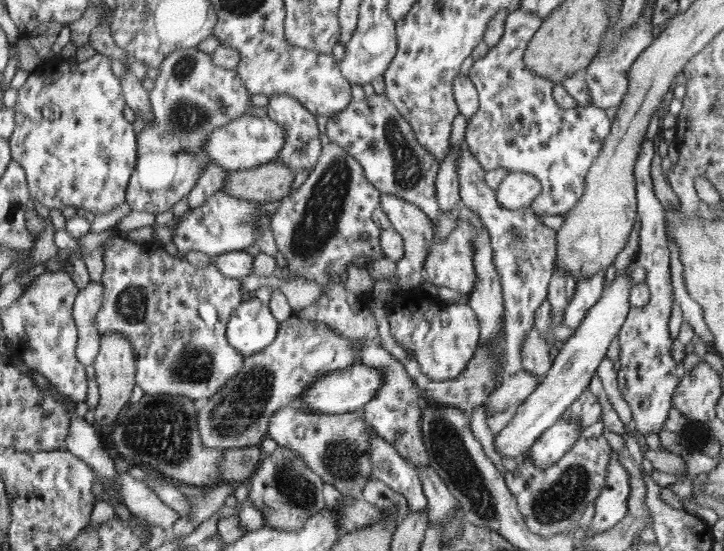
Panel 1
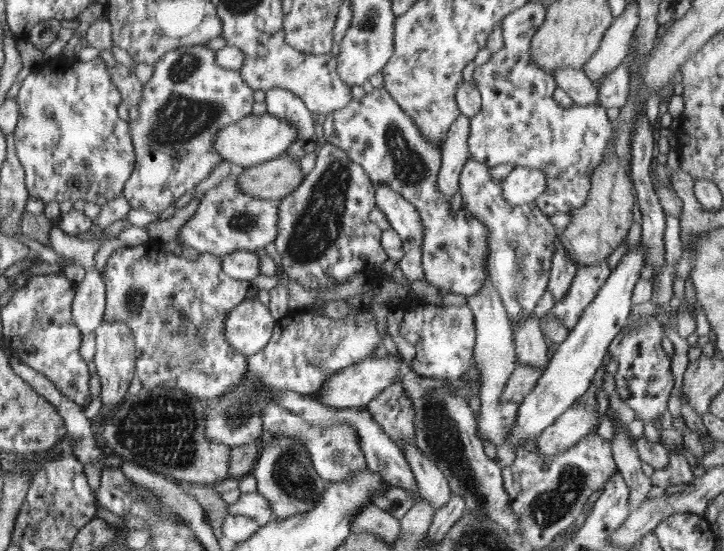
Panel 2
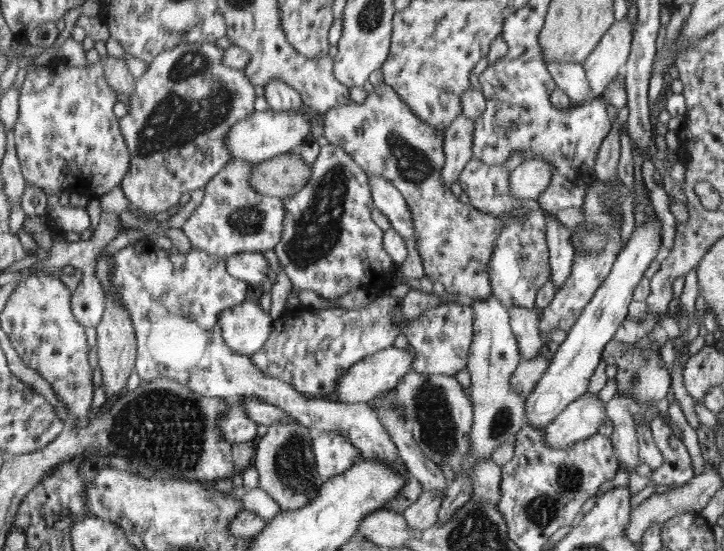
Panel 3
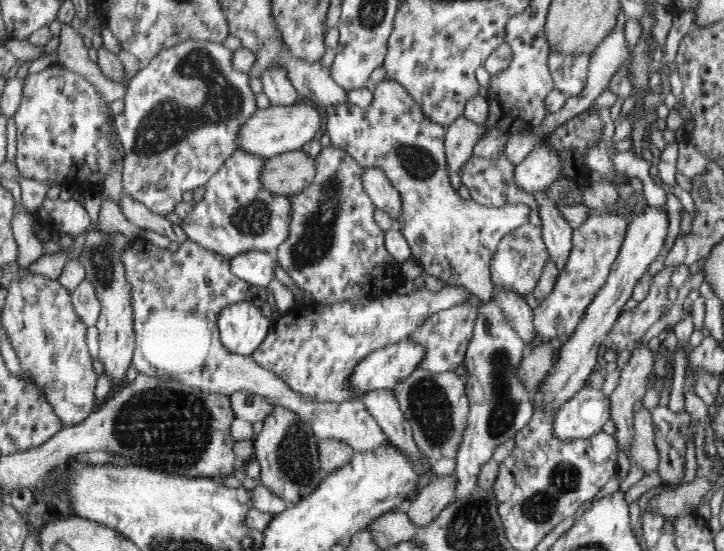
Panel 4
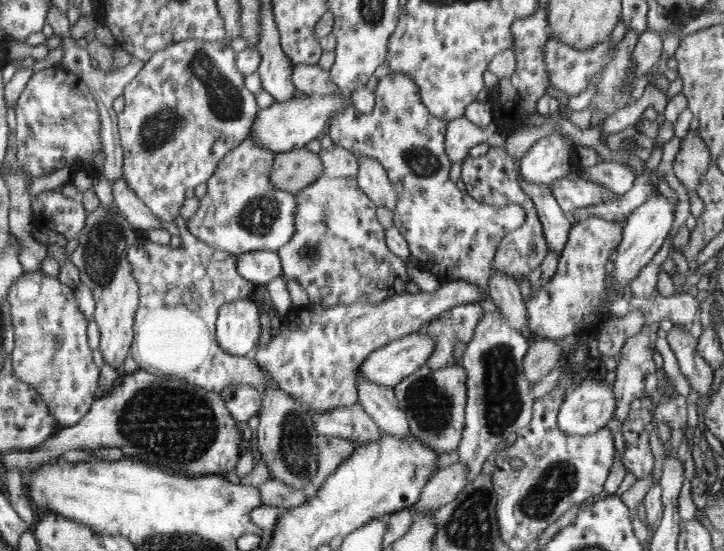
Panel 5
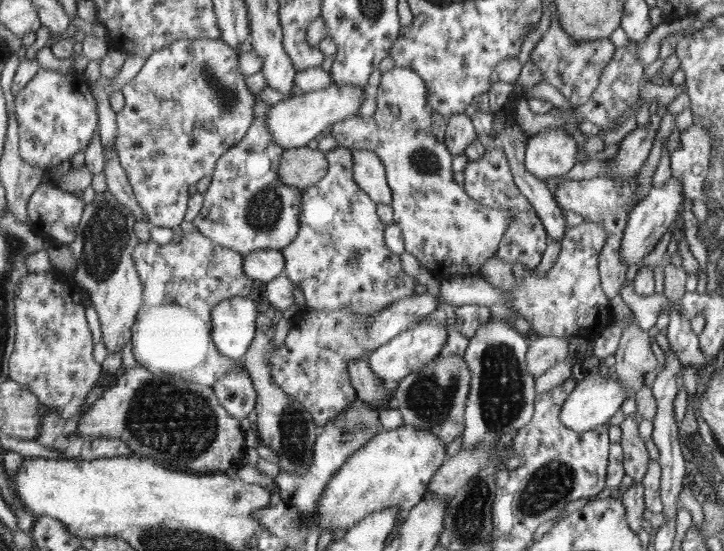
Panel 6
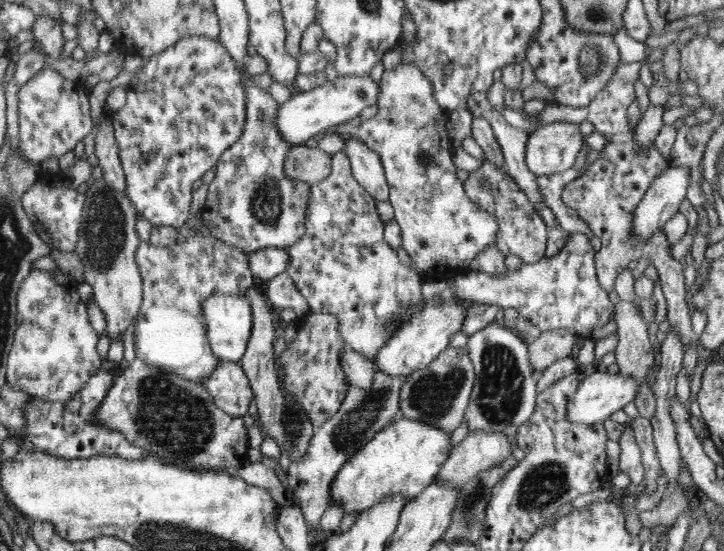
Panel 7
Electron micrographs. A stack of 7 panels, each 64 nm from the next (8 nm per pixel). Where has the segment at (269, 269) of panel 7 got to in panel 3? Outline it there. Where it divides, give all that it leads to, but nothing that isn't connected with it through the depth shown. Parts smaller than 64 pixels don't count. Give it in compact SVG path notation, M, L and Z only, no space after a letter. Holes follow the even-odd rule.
M241 252L238 255L229 256L227 260L227 271L233 278L244 280L254 286L261 285L268 279L269 266L266 256L259 252Z

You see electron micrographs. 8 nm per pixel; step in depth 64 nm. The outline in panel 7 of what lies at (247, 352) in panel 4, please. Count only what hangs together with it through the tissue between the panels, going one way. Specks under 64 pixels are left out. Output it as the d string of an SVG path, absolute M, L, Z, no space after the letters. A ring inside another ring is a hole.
M218 294L206 300L206 328L210 332L210 344L218 359L222 361L240 362L246 352L247 343L252 332L252 302L245 296Z

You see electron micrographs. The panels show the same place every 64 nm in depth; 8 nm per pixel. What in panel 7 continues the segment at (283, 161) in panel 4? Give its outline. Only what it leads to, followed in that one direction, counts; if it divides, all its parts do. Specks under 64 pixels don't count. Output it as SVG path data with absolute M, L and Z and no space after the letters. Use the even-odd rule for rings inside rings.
M304 145L293 146L289 152L288 158L285 160L285 172L292 180L300 180L308 182L311 186L322 182L333 170L333 156L324 150Z

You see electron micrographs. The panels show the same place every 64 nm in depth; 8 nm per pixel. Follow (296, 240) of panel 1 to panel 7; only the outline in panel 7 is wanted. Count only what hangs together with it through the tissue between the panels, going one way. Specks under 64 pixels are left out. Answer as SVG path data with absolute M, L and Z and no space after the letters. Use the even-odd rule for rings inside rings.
M344 148L333 155L331 173L322 182L313 184L311 191L309 214L306 214L308 230L297 243L287 247L290 263L285 272L307 301L310 312L334 314L341 322L341 336L349 349L373 361L398 330L395 316L417 306L410 302L422 298L420 274L400 266L394 248L385 240L385 222L377 211L377 201L353 175L352 162Z

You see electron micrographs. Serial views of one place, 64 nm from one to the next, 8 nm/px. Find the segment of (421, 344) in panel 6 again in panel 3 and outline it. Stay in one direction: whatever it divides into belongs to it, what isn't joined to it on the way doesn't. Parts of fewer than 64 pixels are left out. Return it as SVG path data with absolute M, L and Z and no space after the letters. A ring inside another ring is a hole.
M391 346L385 350L376 352L369 358L362 359L360 363L356 363L349 370L346 370L346 374L342 375L342 378L338 379L338 391L334 391L336 400L332 401L345 404L369 403L374 396L386 393L390 389L395 388L400 379L408 371L412 370L414 356L414 348L411 348L411 351L406 351Z

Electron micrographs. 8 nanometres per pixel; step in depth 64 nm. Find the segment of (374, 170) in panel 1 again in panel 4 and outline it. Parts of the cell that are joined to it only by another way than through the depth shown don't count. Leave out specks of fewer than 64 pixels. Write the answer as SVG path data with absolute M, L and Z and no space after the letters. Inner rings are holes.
M384 79L382 82L377 83L376 89L373 92L372 103L367 108L357 107L350 102L344 104L338 104L334 106L329 106L325 110L328 113L328 119L326 120L326 136L330 137L331 145L338 148L345 149L346 152L350 153L350 156L354 157L354 160L362 166L363 169L366 168L380 168L382 172L385 172L386 176L389 177L389 181L398 189L400 197L402 197L402 216L405 218L405 222L402 225L395 225L407 240L410 248L412 249L412 254L418 260L423 273L430 274L437 279L440 279L444 286L457 287L466 290L470 295L477 296L480 301L486 301L493 299L496 294L492 282L492 272L491 266L493 262L494 255L497 252L497 247L499 246L502 238L505 238L512 231L515 231L518 227L521 227L525 223L529 222L529 215L532 214L533 208L530 208L526 204L510 204L502 208L488 208L488 206L482 206L478 202L474 202L472 199L466 199L466 202L458 196L458 192L450 186L448 182L448 157L445 153L445 126L442 124L436 124L422 112L422 106L418 104L410 92L406 92L406 89L398 85L395 80L390 81Z

